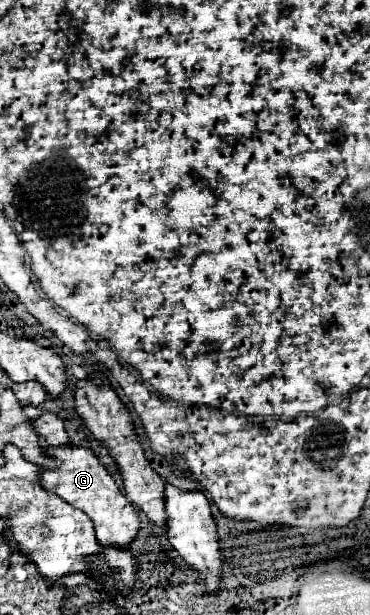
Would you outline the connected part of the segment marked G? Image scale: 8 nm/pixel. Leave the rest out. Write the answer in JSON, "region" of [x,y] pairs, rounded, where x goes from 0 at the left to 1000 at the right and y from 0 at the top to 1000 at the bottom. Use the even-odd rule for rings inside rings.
{"region":[[[146,725],[119,732],[124,741],[162,748],[157,761],[108,761],[108,790],[184,820],[216,826],[243,839],[259,859],[259,878],[270,888],[314,888],[341,891],[357,875],[373,868],[378,846],[362,829],[362,823],[341,813],[335,800],[314,793],[308,777],[286,767],[286,761],[265,751],[249,732],[238,728],[205,728],[205,725]]]}

